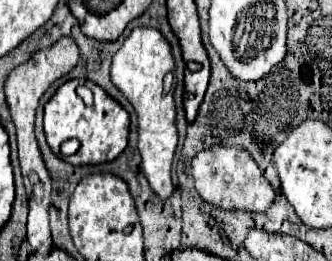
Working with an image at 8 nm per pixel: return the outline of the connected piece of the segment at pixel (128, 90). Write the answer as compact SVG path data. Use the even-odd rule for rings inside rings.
M136 27L124 45L112 57L110 77L120 93L134 105L138 115L138 149L142 157L142 173L146 175L150 189L160 199L170 199L172 181L170 165L174 159L178 131L176 131L176 103L174 103L174 81L168 83L168 77L174 73L174 59L168 41L158 29Z

